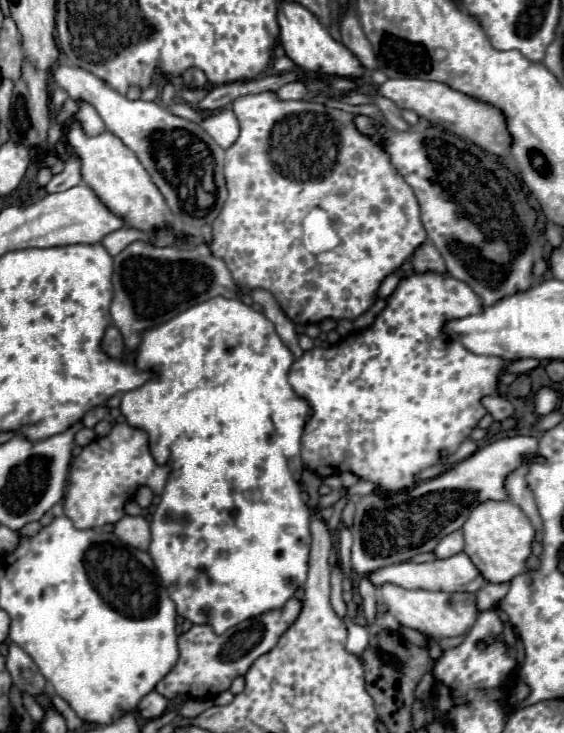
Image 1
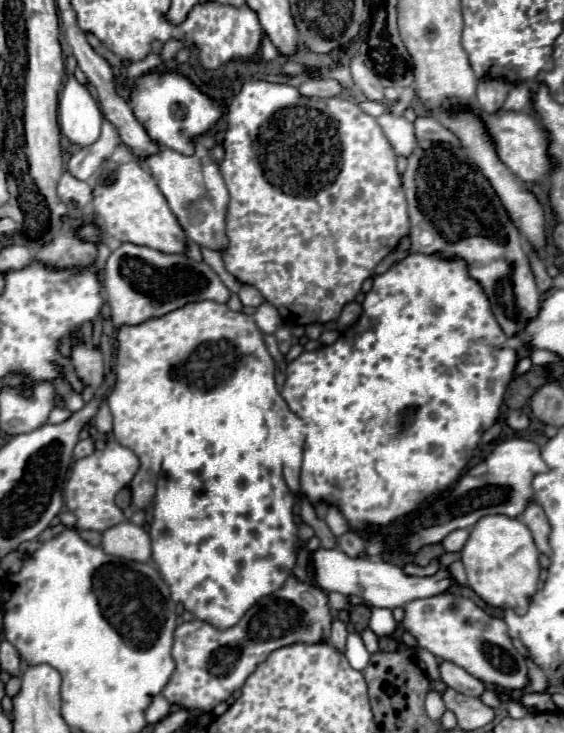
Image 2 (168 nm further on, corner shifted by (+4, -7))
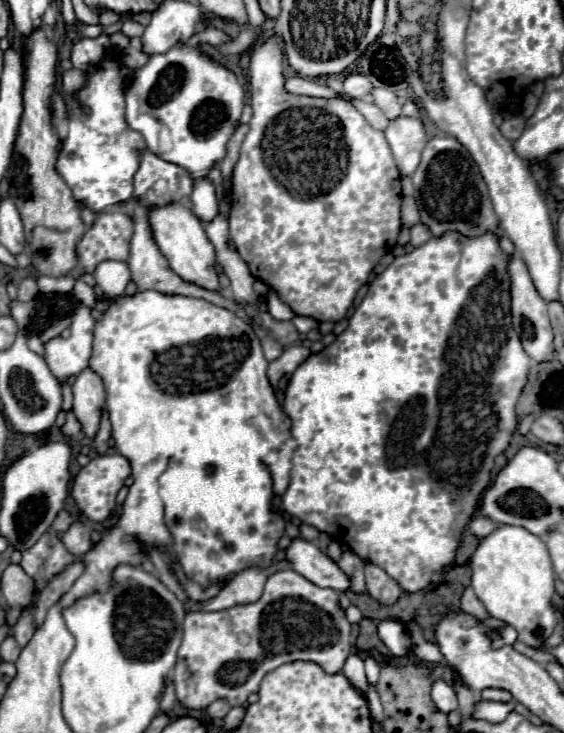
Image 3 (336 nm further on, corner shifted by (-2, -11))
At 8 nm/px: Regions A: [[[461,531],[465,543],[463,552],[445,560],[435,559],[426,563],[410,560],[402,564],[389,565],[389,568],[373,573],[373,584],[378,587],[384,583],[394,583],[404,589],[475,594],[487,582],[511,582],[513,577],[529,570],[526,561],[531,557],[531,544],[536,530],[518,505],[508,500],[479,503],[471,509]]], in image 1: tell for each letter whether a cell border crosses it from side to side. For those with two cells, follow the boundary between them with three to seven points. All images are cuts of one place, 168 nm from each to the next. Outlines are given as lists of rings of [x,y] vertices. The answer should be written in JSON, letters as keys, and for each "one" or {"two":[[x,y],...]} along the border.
{"A":{"two":[[463,551],[476,566],[487,581]]}}

